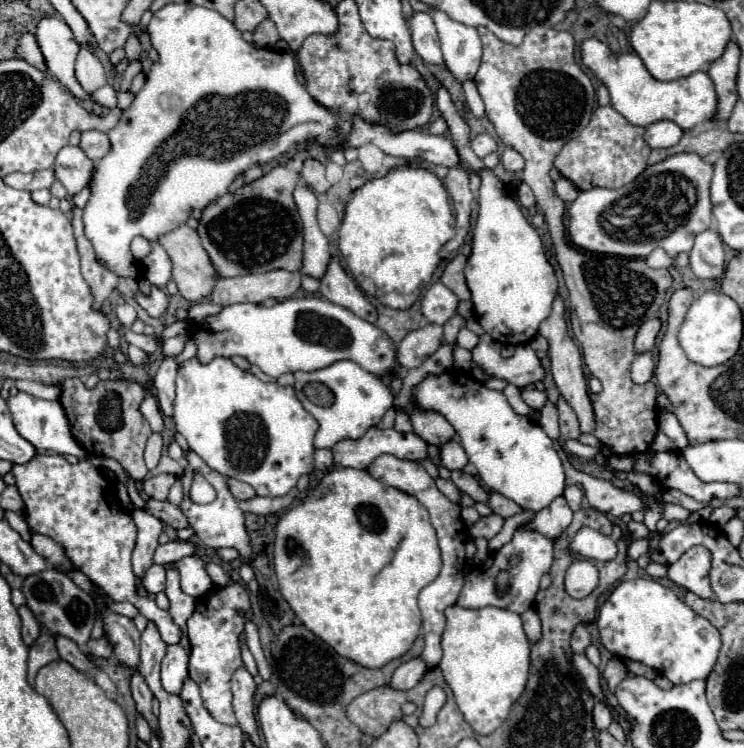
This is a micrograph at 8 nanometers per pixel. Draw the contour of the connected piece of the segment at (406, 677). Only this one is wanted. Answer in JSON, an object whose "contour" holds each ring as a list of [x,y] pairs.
{"contour":[[[420,657],[410,659],[410,661],[402,663],[402,665],[394,671],[390,685],[396,687],[396,689],[412,689],[412,687],[422,679],[422,675],[424,675],[426,671],[428,671],[428,667],[426,667],[426,663],[424,663]]]}

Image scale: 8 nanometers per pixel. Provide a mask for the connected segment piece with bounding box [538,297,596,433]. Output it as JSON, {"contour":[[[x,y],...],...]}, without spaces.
{"contour":[[[556,297],[554,307],[552,307],[552,313],[550,313],[550,317],[540,325],[538,333],[540,333],[542,337],[546,337],[548,343],[550,343],[552,375],[554,375],[554,381],[556,381],[558,391],[560,391],[562,397],[568,401],[568,405],[574,409],[574,413],[576,413],[576,417],[578,417],[578,423],[580,423],[580,431],[582,431],[582,433],[592,433],[594,427],[596,427],[596,417],[594,417],[594,409],[592,409],[592,403],[590,403],[586,377],[584,377],[584,371],[582,371],[582,357],[580,357],[580,351],[578,351],[578,347],[574,345],[572,337],[568,335],[566,321],[564,321],[564,305],[562,305],[562,299],[560,299],[560,297]]]}

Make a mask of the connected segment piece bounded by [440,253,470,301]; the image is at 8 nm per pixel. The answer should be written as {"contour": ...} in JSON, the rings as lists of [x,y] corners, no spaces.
{"contour":[[[458,253],[444,269],[440,281],[460,299],[460,301],[466,301],[470,299],[470,291],[466,287],[466,281],[464,281],[464,267],[466,267],[466,257],[462,253]]]}

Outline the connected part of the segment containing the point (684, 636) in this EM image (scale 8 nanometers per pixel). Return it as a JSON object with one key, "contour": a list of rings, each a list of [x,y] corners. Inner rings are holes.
{"contour":[[[654,579],[622,581],[600,607],[598,629],[602,643],[610,653],[664,671],[674,685],[706,679],[720,651],[718,629],[682,603],[672,589]]]}

